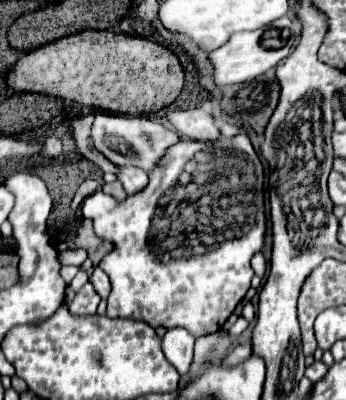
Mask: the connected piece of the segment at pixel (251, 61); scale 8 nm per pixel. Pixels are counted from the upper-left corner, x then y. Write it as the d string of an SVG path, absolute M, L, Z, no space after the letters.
M278 18L272 24L252 30L252 32L236 32L230 36L230 40L216 48L210 54L210 66L212 66L212 80L216 86L230 86L238 82L248 82L254 80L256 76L268 72L274 68L282 58L286 58L292 50L292 46L298 44L298 22L292 22L290 18Z

